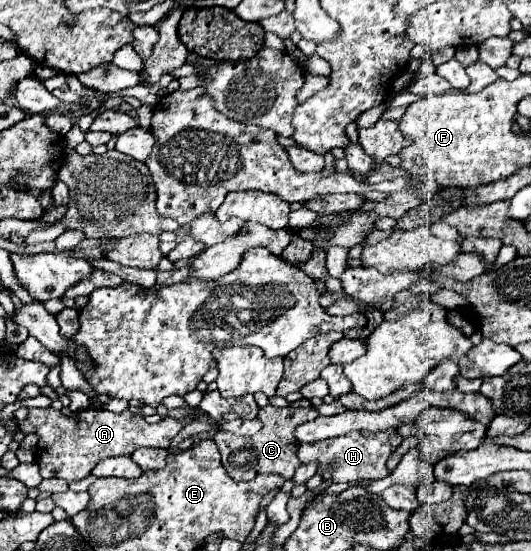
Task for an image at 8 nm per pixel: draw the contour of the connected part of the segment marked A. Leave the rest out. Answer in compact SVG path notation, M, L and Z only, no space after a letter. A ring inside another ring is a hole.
M48 407L48 409L30 409L30 415L26 421L20 423L20 429L24 433L30 431L38 433L36 463L40 465L42 477L60 477L66 483L72 483L88 477L92 469L106 457L132 455L132 451L138 447L168 449L172 437L180 431L180 421L166 417L154 425L148 425L144 417L132 419L132 411L112 413L106 409L84 409L80 411L80 415L72 413L70 417L64 417L52 407Z

